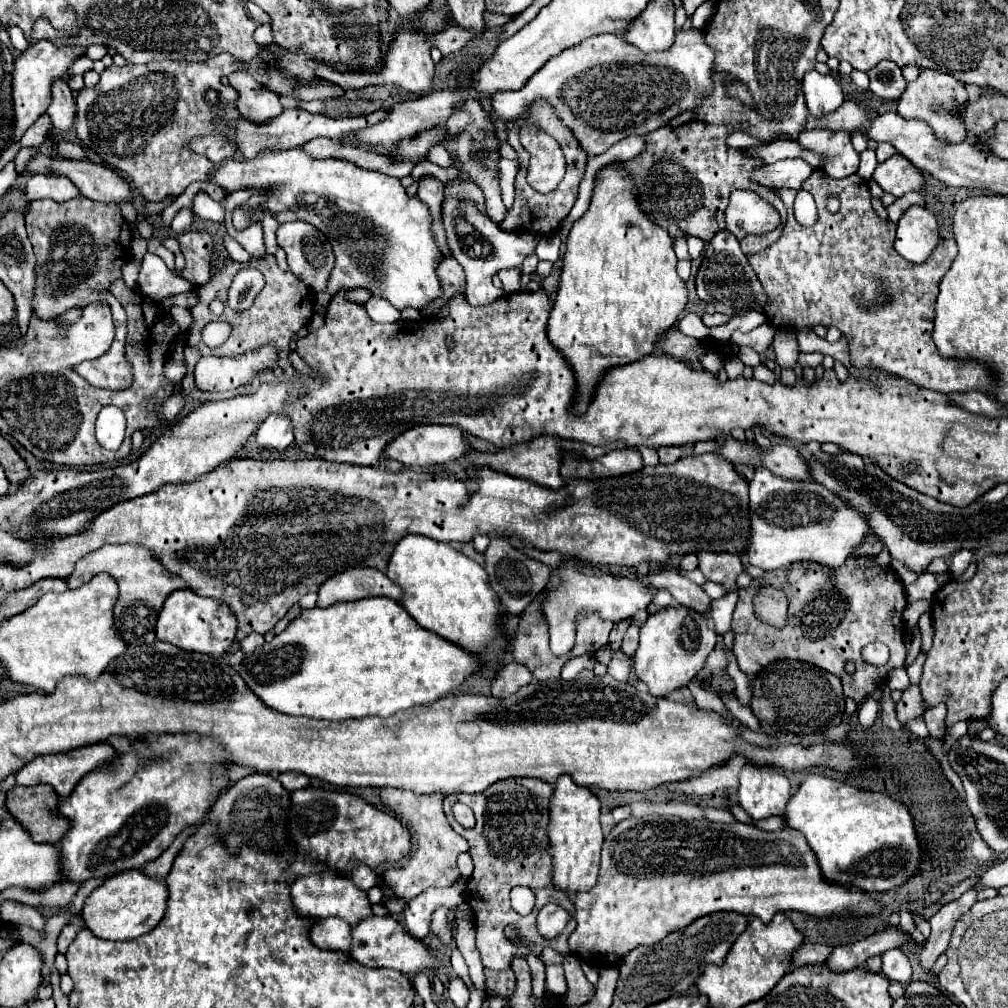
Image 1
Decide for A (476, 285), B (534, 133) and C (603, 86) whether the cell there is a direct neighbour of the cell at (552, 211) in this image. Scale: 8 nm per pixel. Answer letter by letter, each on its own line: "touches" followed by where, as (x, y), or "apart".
A: touches (517, 231)
B: touches (555, 140)
C: touches (559, 120)

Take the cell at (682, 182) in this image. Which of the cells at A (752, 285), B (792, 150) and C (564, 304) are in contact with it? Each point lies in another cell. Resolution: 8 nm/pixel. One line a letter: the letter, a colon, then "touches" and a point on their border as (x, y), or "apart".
A: touches (714, 234)
B: touches (754, 156)
C: touches (640, 204)

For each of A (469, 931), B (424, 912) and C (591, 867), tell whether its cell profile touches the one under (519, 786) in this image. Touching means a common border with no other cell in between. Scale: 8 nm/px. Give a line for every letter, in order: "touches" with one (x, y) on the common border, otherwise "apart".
A: touches (476, 946)
B: touches (464, 890)
C: touches (549, 846)

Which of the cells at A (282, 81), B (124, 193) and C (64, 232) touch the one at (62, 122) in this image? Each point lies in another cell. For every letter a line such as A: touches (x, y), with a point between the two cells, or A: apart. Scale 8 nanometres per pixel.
A: touches (75, 110)
B: apart
C: apart

